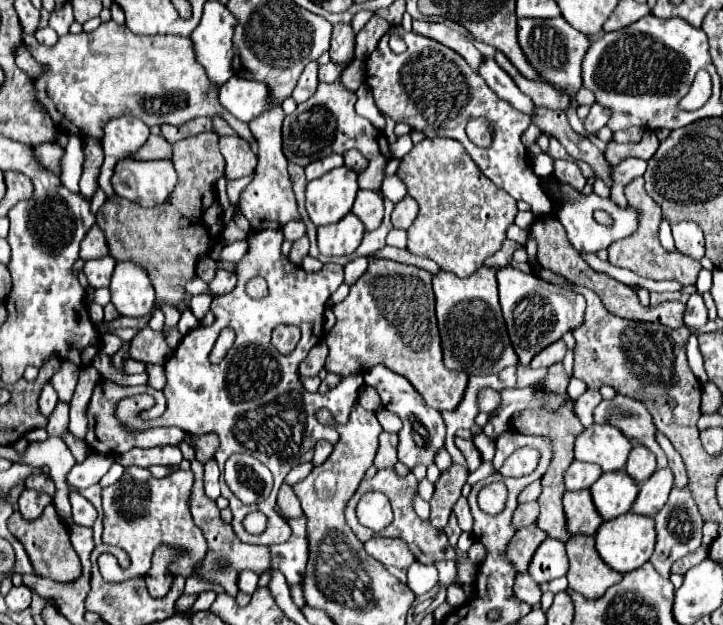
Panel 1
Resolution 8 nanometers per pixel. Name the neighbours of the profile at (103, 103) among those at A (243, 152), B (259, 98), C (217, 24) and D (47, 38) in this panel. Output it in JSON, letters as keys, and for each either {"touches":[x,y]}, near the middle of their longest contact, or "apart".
{"A":{"touches":[243,138]},"B":{"touches":[227,109]},"C":{"touches":[201,64]},"D":{"touches":[45,45]}}

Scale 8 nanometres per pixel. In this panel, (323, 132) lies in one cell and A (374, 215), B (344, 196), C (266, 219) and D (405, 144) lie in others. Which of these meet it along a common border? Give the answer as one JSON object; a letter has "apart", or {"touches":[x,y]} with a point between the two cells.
{"A":{"touches":[369,189]},"B":{"touches":[357,181]},"C":{"touches":[281,140]},"D":{"touches":[390,149]}}

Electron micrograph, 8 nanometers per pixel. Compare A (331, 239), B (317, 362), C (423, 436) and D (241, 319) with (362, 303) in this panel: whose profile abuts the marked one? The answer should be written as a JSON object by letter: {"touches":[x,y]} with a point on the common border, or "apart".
{"A":"apart","B":{"touches":[327,351]},"C":{"touches":[408,381]},"D":{"touches":[352,373]}}

